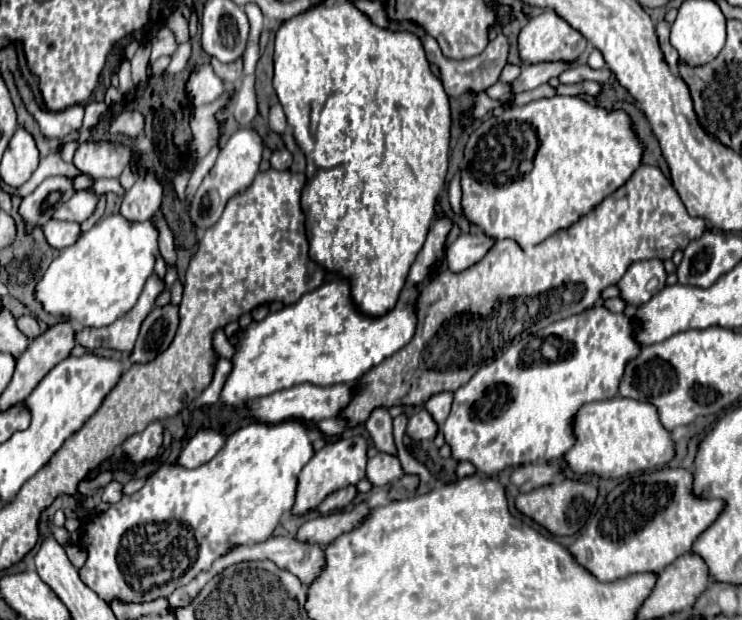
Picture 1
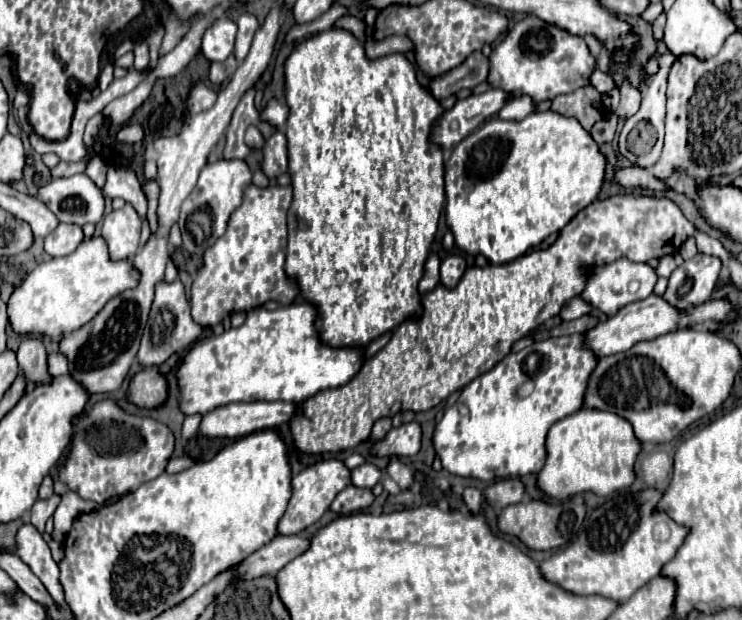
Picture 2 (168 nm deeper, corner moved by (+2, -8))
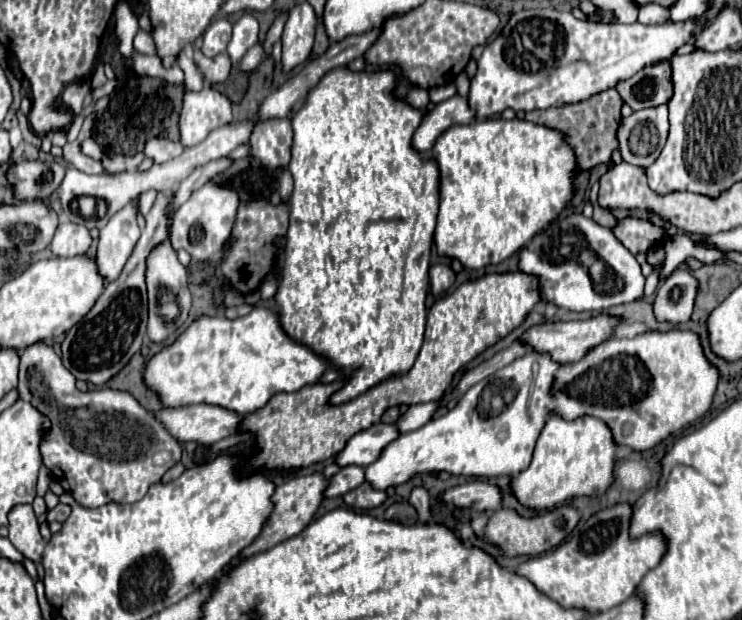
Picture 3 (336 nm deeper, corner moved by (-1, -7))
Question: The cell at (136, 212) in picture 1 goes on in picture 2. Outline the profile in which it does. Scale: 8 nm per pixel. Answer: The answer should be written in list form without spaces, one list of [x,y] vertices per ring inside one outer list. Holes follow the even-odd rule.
[[[125,203],[123,209],[111,211],[103,221],[103,237],[109,245],[111,259],[133,257],[139,249],[141,219],[131,203]]]

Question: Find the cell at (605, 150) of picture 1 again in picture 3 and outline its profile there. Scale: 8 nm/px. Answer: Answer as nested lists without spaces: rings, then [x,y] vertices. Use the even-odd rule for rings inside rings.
[[[492,118],[492,120],[470,122],[464,126],[452,126],[450,130],[440,134],[438,142],[434,142],[434,146],[430,150],[430,158],[438,164],[438,170],[440,170],[440,210],[438,210],[438,224],[436,224],[436,232],[434,232],[436,250],[440,256],[460,260],[460,264],[470,270],[478,270],[488,264],[500,264],[502,260],[516,254],[528,240],[534,238],[534,234],[544,230],[562,212],[562,208],[568,204],[568,200],[574,194],[572,182],[574,182],[574,174],[576,174],[576,156],[574,156],[572,146],[568,144],[568,140],[556,130],[550,130],[546,126],[538,126],[538,124],[532,124],[526,120],[518,120],[518,118],[514,118],[514,120]]]

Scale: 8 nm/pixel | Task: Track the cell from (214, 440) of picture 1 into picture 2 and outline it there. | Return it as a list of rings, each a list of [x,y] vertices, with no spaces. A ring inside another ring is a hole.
[[[177,457],[177,459],[171,459],[169,463],[167,463],[167,473],[179,473],[179,471],[185,471],[187,467],[193,467],[197,461],[195,459],[191,459],[191,457]]]

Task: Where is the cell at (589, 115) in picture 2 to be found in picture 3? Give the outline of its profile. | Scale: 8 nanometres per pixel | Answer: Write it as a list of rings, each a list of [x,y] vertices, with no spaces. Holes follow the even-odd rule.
[[[610,88],[602,94],[596,94],[584,102],[578,104],[568,104],[562,108],[548,108],[548,110],[534,110],[526,114],[528,122],[540,124],[540,126],[550,126],[552,130],[558,130],[560,134],[566,134],[566,140],[572,144],[576,158],[578,158],[578,166],[576,166],[576,174],[592,170],[598,164],[608,164],[612,158],[612,152],[618,148],[618,138],[616,138],[616,130],[618,124],[622,120],[620,110],[622,110],[622,98],[620,94]]]

